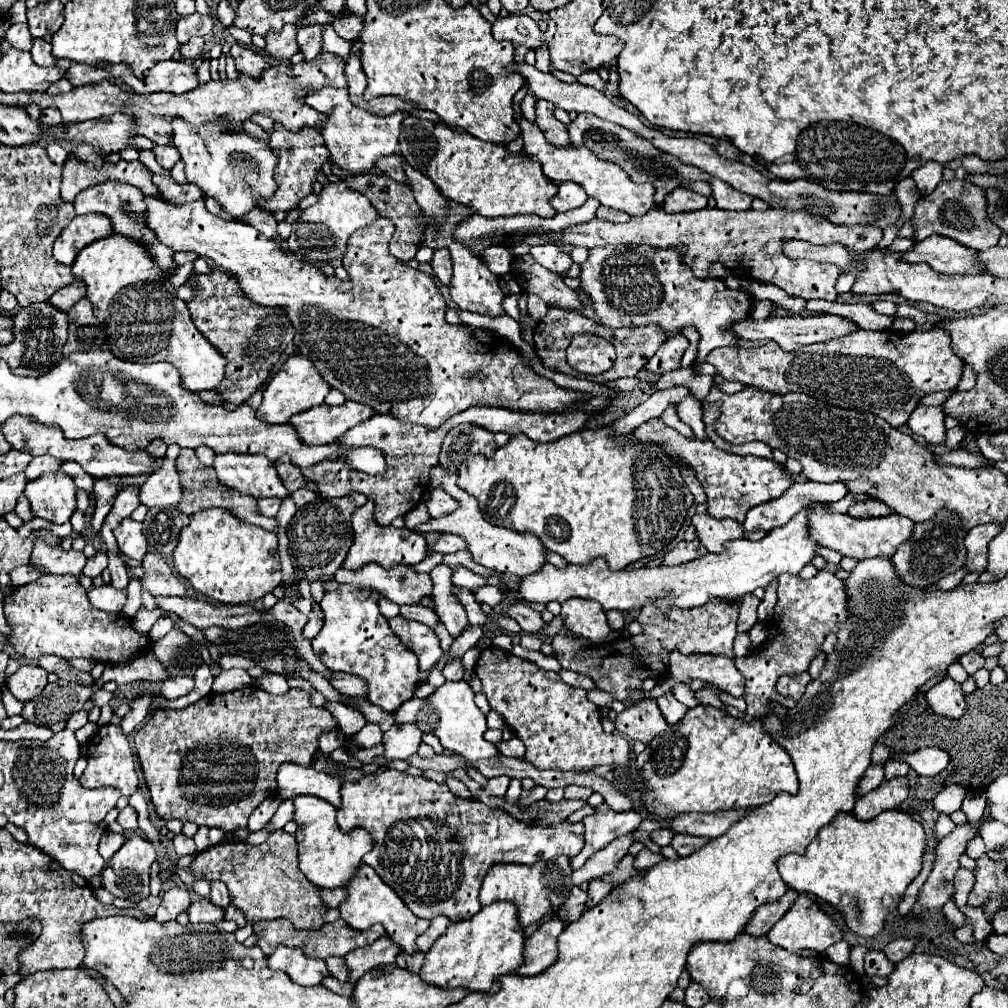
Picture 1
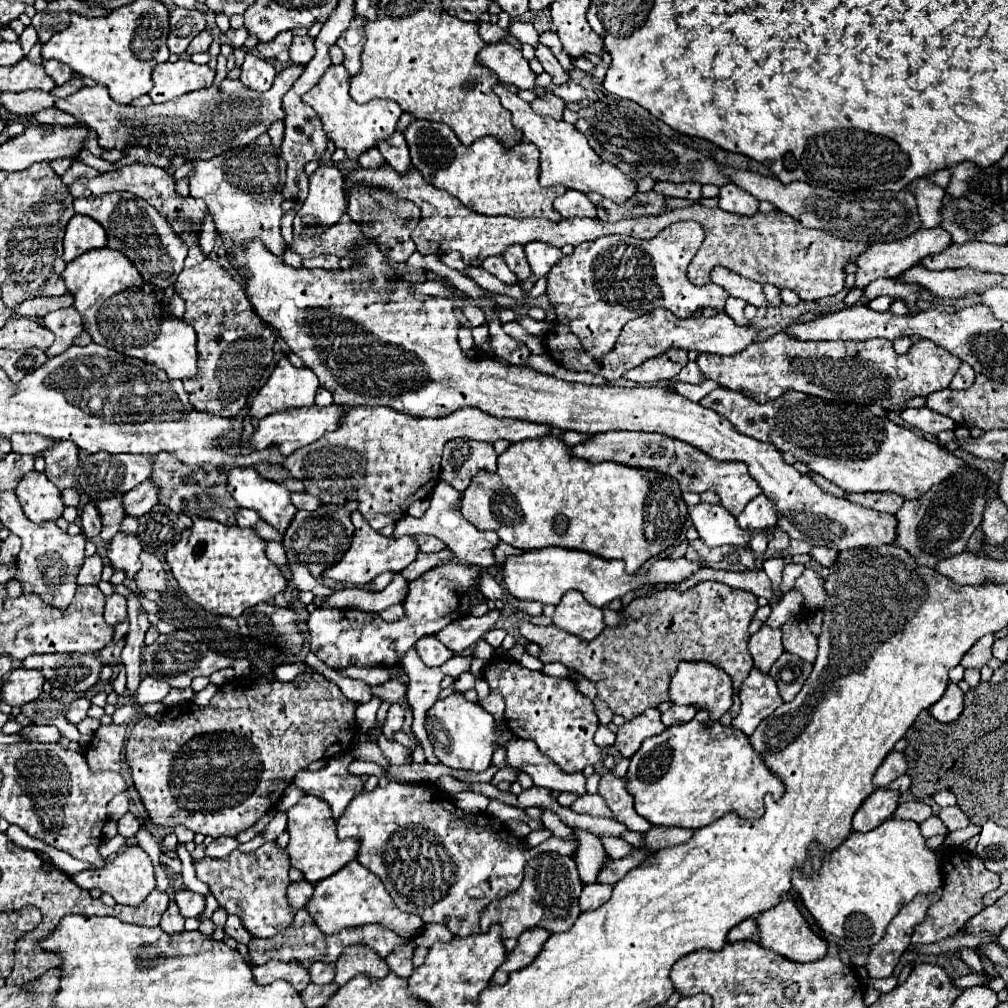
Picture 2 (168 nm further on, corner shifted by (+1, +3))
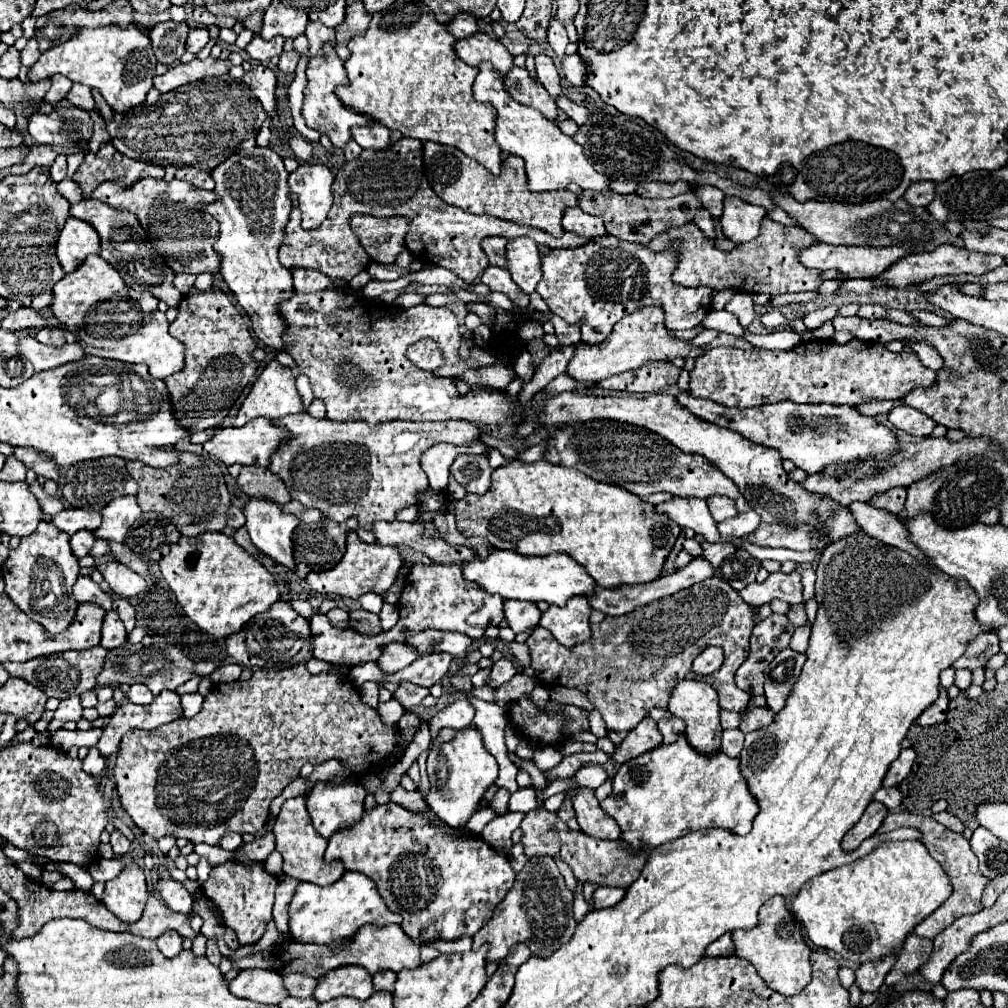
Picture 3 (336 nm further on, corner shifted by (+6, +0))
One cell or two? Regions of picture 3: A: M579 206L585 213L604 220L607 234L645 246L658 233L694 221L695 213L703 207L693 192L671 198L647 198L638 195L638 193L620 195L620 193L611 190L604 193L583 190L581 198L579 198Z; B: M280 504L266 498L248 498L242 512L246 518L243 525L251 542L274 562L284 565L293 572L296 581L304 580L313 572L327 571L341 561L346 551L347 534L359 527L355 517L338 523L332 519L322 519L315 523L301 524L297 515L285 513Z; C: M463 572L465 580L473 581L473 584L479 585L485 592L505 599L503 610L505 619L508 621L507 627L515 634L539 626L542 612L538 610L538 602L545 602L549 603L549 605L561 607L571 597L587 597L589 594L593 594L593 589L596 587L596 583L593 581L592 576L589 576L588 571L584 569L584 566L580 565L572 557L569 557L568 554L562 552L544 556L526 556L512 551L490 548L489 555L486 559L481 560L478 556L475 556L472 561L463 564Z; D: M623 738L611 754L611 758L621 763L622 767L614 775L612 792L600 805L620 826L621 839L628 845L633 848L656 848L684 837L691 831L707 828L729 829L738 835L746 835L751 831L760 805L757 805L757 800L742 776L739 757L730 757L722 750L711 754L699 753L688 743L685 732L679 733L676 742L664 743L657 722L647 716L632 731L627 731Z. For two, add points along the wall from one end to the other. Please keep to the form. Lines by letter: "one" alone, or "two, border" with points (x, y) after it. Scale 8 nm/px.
A: one
B: two, border (300, 524), (295, 527), (291, 537), (294, 562), (292, 571)
C: two, border (505, 600), (527, 600), (536, 604)
D: two, border (662, 743), (634, 756), (622, 764)

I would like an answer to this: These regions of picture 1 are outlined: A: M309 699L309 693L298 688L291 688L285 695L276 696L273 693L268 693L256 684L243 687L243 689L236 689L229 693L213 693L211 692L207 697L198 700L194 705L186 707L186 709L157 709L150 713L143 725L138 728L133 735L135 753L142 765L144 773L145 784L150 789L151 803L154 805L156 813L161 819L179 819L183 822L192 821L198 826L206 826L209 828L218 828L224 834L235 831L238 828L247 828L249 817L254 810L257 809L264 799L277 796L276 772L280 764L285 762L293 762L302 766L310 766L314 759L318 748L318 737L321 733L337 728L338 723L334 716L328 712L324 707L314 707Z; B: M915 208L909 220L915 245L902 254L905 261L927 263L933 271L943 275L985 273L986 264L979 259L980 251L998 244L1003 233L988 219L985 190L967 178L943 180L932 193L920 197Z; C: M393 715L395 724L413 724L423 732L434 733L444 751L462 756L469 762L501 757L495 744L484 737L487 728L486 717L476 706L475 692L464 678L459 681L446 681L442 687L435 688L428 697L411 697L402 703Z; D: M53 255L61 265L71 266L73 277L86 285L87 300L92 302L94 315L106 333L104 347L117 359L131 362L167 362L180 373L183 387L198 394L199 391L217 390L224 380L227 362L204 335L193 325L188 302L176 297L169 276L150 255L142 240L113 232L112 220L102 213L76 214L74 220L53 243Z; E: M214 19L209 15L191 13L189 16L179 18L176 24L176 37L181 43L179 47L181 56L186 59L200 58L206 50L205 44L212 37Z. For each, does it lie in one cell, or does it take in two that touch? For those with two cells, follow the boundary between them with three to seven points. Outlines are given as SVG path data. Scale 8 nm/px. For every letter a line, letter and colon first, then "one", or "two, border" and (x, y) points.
A: one
B: two, border (915, 242), (924, 240), (931, 235), (940, 235), (953, 238), (961, 244), (980, 250)
C: one
D: two, border (113, 232), (88, 243), (75, 256), (71, 266)
E: two, border (207, 39), (194, 35), (181, 44)

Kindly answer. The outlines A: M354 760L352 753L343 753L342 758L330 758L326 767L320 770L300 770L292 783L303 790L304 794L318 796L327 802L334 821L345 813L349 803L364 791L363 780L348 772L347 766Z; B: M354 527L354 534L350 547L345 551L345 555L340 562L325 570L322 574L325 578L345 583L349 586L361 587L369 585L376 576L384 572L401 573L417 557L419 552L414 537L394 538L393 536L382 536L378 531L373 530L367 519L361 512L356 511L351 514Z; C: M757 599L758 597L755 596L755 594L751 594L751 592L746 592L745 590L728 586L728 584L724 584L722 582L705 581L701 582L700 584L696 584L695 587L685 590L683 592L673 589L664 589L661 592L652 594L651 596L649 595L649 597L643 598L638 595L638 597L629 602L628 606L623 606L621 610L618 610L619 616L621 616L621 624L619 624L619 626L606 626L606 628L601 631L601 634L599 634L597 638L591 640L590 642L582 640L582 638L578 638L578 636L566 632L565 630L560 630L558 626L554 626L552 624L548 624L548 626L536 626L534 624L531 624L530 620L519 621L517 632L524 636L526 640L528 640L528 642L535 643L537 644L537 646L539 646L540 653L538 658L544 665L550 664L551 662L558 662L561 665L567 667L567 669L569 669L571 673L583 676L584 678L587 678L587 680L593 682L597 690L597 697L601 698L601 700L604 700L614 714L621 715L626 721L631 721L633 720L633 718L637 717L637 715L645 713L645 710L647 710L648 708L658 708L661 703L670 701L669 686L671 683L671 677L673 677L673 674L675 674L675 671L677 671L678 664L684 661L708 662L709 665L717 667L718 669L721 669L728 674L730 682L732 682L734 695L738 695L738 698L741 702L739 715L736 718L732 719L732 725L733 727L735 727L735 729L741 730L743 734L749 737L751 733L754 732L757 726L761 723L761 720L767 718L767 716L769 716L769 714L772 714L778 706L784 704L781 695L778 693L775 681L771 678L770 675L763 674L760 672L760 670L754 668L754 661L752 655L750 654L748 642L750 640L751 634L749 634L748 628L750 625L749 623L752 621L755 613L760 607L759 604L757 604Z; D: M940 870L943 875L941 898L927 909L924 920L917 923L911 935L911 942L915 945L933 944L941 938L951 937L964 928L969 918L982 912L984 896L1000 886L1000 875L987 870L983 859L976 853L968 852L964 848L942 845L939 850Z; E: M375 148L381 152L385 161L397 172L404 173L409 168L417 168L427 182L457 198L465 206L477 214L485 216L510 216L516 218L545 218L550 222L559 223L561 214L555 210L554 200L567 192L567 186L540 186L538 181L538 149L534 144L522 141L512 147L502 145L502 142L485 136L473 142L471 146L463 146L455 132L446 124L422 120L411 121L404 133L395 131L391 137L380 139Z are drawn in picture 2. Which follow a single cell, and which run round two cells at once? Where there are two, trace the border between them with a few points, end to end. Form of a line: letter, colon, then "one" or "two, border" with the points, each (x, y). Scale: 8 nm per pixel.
A: one
B: one
C: two, border (753, 667), (742, 682), (738, 695)
D: one
E: two, border (404, 133), (403, 136), (412, 166)

